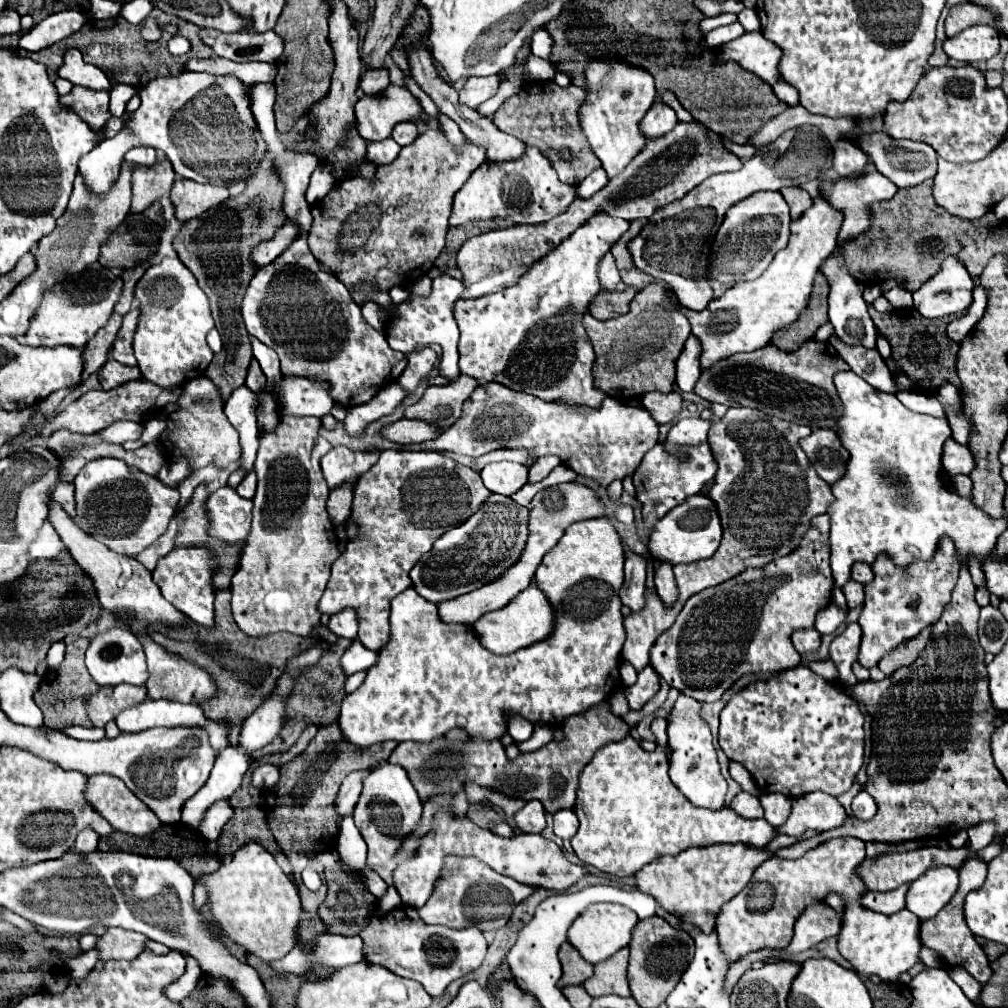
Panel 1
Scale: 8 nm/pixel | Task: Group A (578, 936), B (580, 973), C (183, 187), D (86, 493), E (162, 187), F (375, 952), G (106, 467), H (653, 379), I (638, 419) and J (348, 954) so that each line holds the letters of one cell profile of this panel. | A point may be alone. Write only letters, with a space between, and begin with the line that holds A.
A
B
C
D G
E
F
H
I
J

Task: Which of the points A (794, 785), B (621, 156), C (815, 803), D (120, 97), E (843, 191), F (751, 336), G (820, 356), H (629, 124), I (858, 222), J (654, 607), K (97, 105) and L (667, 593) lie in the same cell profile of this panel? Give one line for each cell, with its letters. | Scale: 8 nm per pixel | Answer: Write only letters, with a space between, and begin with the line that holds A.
A
B H
C
D
E I
F
G
J
K
L

